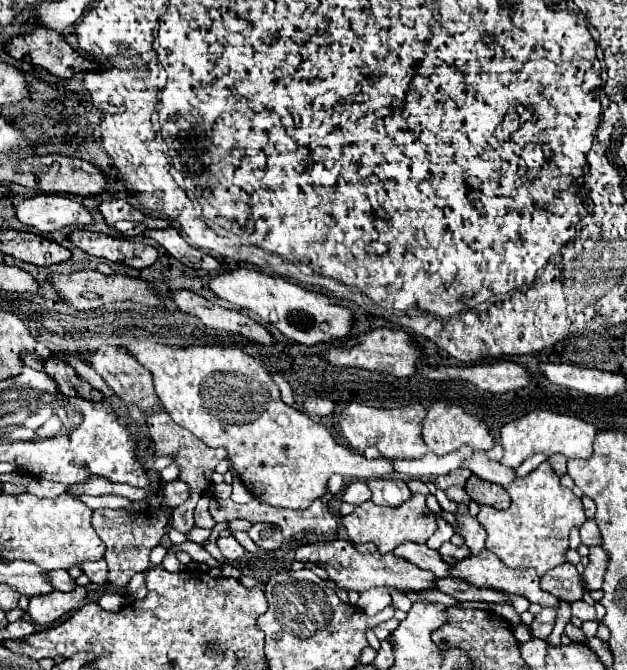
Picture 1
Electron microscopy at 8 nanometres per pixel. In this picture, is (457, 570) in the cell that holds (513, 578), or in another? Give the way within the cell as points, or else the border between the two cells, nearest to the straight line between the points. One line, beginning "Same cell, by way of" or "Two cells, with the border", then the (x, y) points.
Same cell, by way of (485, 573)

